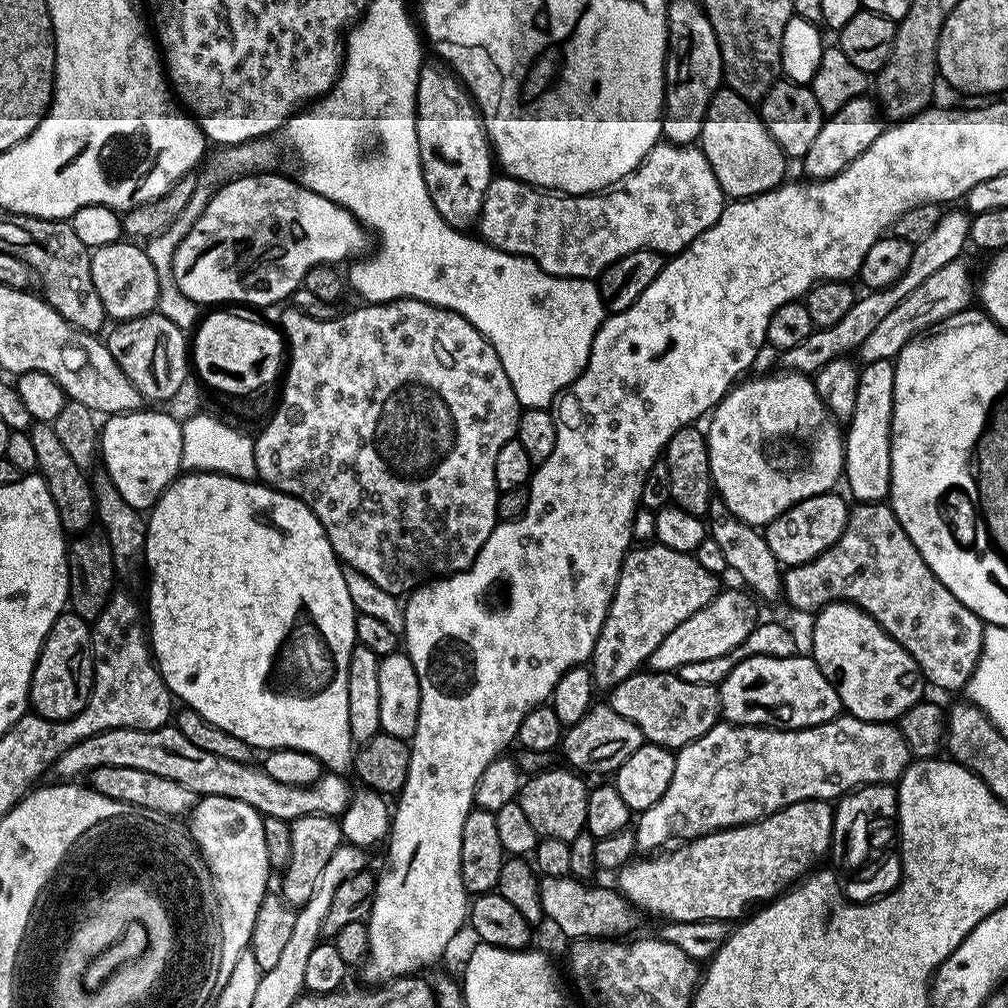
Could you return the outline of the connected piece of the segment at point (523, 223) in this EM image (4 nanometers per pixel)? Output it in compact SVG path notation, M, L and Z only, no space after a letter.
M661 142L655 144L650 150L647 158L636 167L635 172L611 190L605 190L587 196L569 196L551 190L542 188L534 188L530 184L524 184L520 180L515 180L513 176L507 174L493 175L490 186L486 190L486 198L482 202L482 210L478 221L479 239L484 243L494 246L503 252L509 252L515 256L525 256L528 260L533 260L538 266L542 266L542 270L546 270L546 274L554 274L555 276L565 276L566 278L578 278L579 280L591 280L598 278L607 270L610 263L610 255L608 256L608 248L620 248L624 252L632 252L636 248L652 248L656 252L665 254L675 254L681 252L684 248L689 248L694 242L694 238L698 238L710 226L714 226L714 222L718 222L718 218L722 214L726 203L726 197L722 186L718 186L718 178L714 178L714 170L710 170L710 162L706 162L706 154L696 144L674 144L671 142Z

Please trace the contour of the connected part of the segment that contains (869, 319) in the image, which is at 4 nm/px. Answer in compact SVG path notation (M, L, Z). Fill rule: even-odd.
M945 211L938 226L934 226L934 231L922 242L914 245L910 254L910 266L906 266L904 273L892 285L864 294L868 296L861 295L854 302L854 306L850 306L850 314L844 315L842 322L838 322L834 326L816 328L810 334L810 338L798 342L798 346L783 349L779 353L779 367L794 372L815 374L818 370L822 370L822 366L826 366L826 362L836 360L839 356L855 353L862 346L862 342L866 342L866 337L890 315L890 310L894 310L894 306L898 306L898 302L902 302L911 292L918 290L918 286L922 286L922 282L926 282L926 278L930 278L930 274L942 270L942 266L946 266L946 262L954 262L965 255L964 247L967 249L970 244L968 231L971 225L972 222L967 211Z

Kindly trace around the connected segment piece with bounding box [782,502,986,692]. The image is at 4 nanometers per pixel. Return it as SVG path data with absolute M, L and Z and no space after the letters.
M884 502L857 503L849 511L848 525L842 538L838 538L838 542L834 542L830 550L818 554L818 558L810 562L788 568L783 573L782 596L798 611L809 614L815 614L826 605L837 602L855 604L866 614L870 614L870 618L874 618L874 622L878 622L878 626L882 626L882 630L886 630L886 634L890 634L894 642L901 644L910 653L931 687L933 684L944 692L967 689L980 661L986 627L984 621L978 619L966 606L962 606L962 602L958 602L958 598L954 598L954 594L950 594L950 590L946 590L946 586L938 582L930 566L926 566L922 554L918 554L918 546L914 546L906 530L902 530L902 522L898 522L894 510Z

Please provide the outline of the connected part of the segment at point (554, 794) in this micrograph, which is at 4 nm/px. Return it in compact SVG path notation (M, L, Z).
M552 766L543 772L529 775L521 783L518 803L530 820L530 825L541 837L572 841L586 829L586 802L590 788L584 785L583 775L564 768Z

